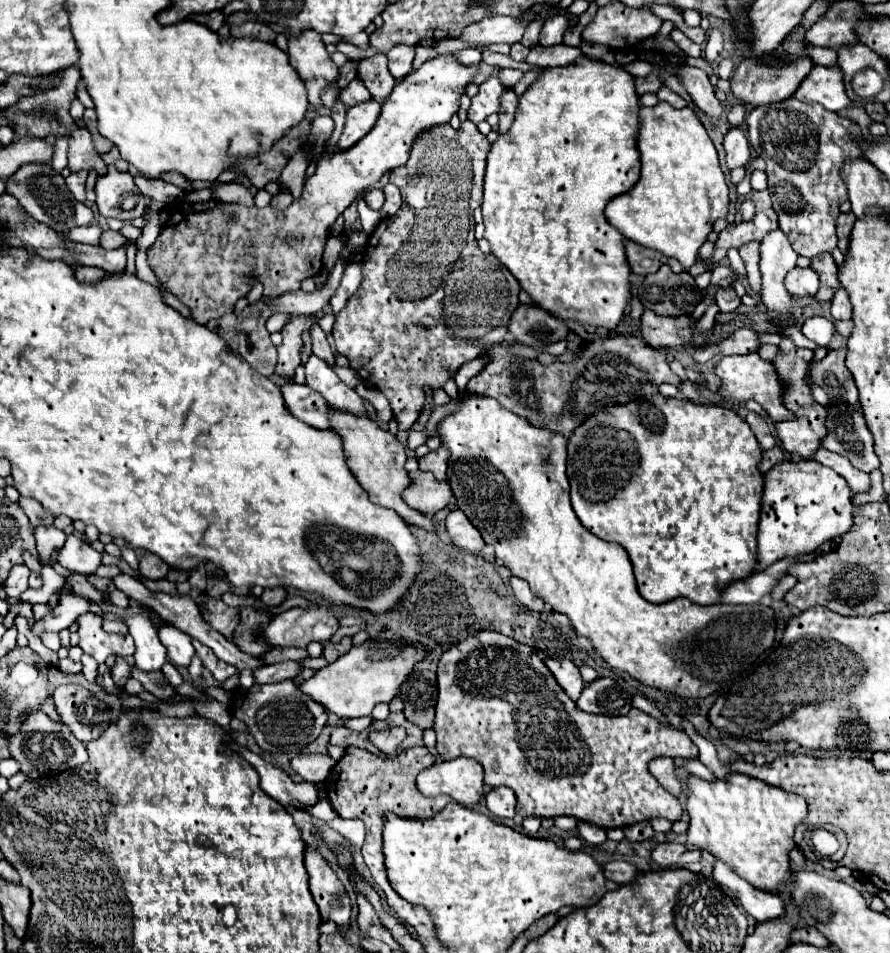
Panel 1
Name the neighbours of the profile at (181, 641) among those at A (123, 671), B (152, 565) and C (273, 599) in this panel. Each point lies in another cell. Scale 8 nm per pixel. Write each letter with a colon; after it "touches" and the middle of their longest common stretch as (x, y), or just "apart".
A: apart
B: apart
C: apart

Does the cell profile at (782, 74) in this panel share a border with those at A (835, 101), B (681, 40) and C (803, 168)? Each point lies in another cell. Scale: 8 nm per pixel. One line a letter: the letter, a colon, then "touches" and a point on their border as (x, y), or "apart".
A: touches (802, 79)
B: apart
C: touches (773, 102)

